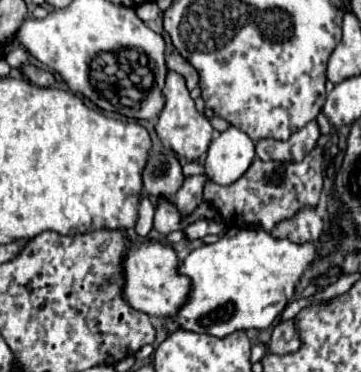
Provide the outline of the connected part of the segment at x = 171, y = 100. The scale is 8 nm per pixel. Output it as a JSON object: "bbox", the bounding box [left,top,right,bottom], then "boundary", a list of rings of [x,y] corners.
{"bbox":[156,71,214,161],"boundary":[[[176,71],[168,73],[164,95],[166,95],[166,105],[164,105],[164,109],[162,109],[160,117],[158,117],[156,133],[158,133],[158,137],[162,137],[160,141],[166,147],[176,151],[176,155],[186,157],[188,161],[196,161],[200,155],[204,155],[208,151],[214,129],[212,129],[210,121],[204,115],[198,113],[198,109],[194,105],[194,99],[190,97],[190,91],[188,91],[188,87],[184,83],[184,77],[178,75]]]}

